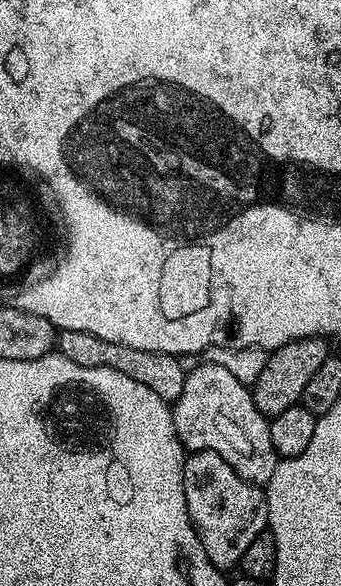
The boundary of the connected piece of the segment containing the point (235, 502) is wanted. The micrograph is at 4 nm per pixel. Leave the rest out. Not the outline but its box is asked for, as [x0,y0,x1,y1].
[183,450,267,570]

